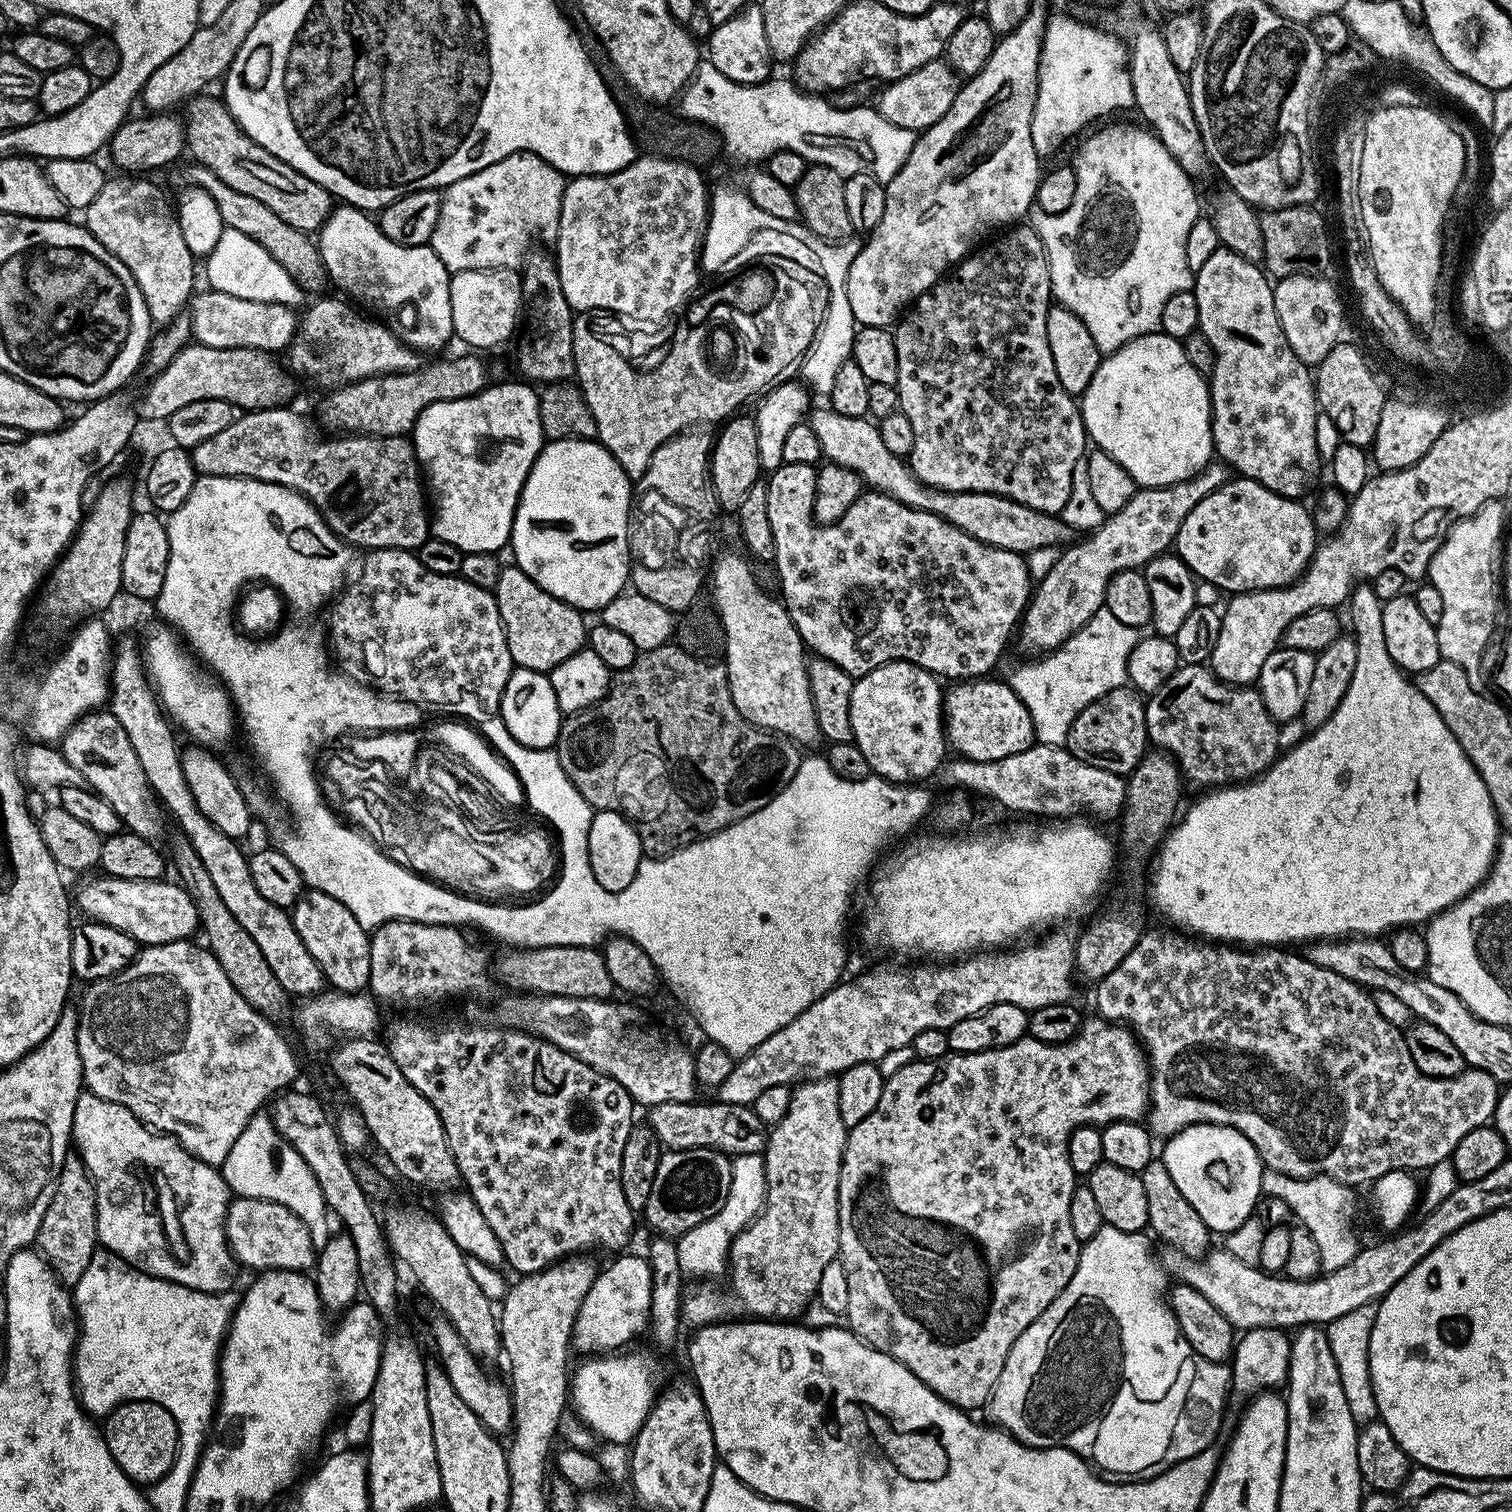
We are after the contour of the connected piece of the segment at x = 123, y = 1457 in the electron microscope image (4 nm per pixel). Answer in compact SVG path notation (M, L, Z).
M131 1400L120 1404L102 1424L104 1441L114 1460L132 1481L141 1486L156 1484L176 1461L178 1430L174 1416L164 1406L149 1400Z

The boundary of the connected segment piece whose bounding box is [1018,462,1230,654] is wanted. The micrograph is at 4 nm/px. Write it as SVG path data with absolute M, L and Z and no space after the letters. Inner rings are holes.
M1210 462L1188 480L1161 488L1140 488L1134 494L1134 498L1130 498L1130 502L1122 506L1122 510L1111 513L1099 528L1087 533L1079 542L1067 545L1050 572L1040 578L1035 585L1032 599L1029 600L1018 625L1018 640L1020 636L1021 646L1028 652L1034 652L1030 654L1045 654L1066 642L1097 610L1105 607L1104 595L1111 579L1122 571L1143 569L1144 565L1150 563L1155 556L1165 555L1175 545L1178 530L1182 522L1186 522L1186 514L1190 514L1190 510L1194 510L1194 506L1198 506L1202 498L1214 494L1214 490L1227 484L1229 479L1230 469L1227 464Z

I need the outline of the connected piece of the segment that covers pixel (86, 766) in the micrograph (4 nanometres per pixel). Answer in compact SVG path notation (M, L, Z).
M97 710L81 716L80 721L59 741L58 748L65 761L85 778L87 787L114 806L120 815L121 825L127 831L143 840L159 841L159 836L164 832L165 817L152 789L148 787L146 774L142 774L138 754L134 754L134 746L130 746L130 738L126 738L126 730L122 730L122 722L114 718L111 710Z

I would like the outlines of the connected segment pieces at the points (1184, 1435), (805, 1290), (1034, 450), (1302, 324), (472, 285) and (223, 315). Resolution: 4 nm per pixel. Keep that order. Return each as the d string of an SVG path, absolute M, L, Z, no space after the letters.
M1107 1226L1100 1228L1094 1238L1083 1241L1080 1250L1080 1261L1070 1278L1070 1282L1042 1310L1042 1314L1014 1342L1010 1354L1006 1358L1006 1366L998 1378L992 1398L988 1401L987 1411L992 1411L993 1425L1004 1429L1013 1441L1027 1444L1032 1450L1063 1450L1076 1453L1079 1459L1091 1462L1101 1473L1109 1472L1112 1478L1135 1478L1144 1482L1149 1478L1163 1476L1166 1470L1177 1467L1182 1460L1191 1460L1199 1452L1209 1451L1213 1447L1212 1439L1220 1428L1220 1419L1224 1416L1224 1399L1230 1396L1230 1385L1234 1380L1234 1372L1227 1363L1215 1364L1202 1358L1192 1349L1190 1342L1182 1334L1172 1309L1168 1306L1166 1293L1170 1288L1170 1276L1163 1263L1152 1253L1144 1232L1123 1232Z
M831 1076L819 1078L809 1078L797 1083L792 1088L790 1098L790 1110L786 1110L786 1118L778 1122L771 1131L768 1132L768 1143L764 1145L762 1153L764 1158L764 1177L766 1178L766 1190L764 1191L764 1206L760 1209L760 1215L748 1223L739 1234L732 1239L732 1248L728 1251L727 1267L732 1272L732 1296L740 1303L740 1308L744 1312L749 1312L749 1317L763 1318L772 1322L777 1318L796 1318L813 1303L814 1297L819 1290L819 1282L822 1279L822 1270L829 1266L830 1262L837 1259L840 1250L840 1227L838 1226L838 1178L842 1170L842 1158L844 1157L844 1147L848 1141L849 1129L844 1127L842 1122L842 1110L838 1110L838 1086L839 1079Z
M1012 226L1003 234L997 235L993 244L977 247L968 253L959 264L955 265L942 279L934 286L930 286L930 290L926 290L921 296L899 317L898 323L894 328L896 337L896 349L898 350L898 378L896 379L896 393L900 396L898 405L899 411L904 413L906 418L910 418L910 430L914 430L914 442L910 453L910 467L915 476L920 479L923 484L928 484L932 488L941 488L947 492L989 492L990 494L998 494L1010 498L1014 502L1022 502L1026 506L1030 506L1034 510L1042 510L1058 514L1066 506L1066 498L1070 498L1072 493L1072 479L1074 478L1074 466L1078 466L1080 460L1085 459L1086 447L1089 443L1088 433L1084 430L1084 419L1080 413L1080 406L1077 397L1071 396L1066 390L1062 390L1062 382L1058 382L1058 370L1054 370L1054 354L1050 354L1050 342L1046 338L1046 318L1048 317L1048 309L1053 303L1052 283L1050 282L1050 266L1048 265L1048 255L1044 249L1044 243L1035 227L1020 228L1024 226Z
M1320 274L1311 276L1287 276L1281 280L1276 280L1272 284L1274 294L1274 310L1278 310L1278 322L1282 326L1282 334L1286 334L1286 342L1290 350L1304 364L1315 366L1322 362L1326 356L1341 339L1340 331L1344 328L1344 304L1340 301L1340 296L1336 293L1336 288L1325 277Z
M479 268L457 272L450 279L452 328L469 344L469 349L496 348L513 339L522 312L520 273L511 268Z
M215 290L203 291L197 291L190 300L192 340L195 343L215 348L253 348L273 354L283 353L292 343L298 327L298 316L292 313L295 311L289 305L254 302Z

